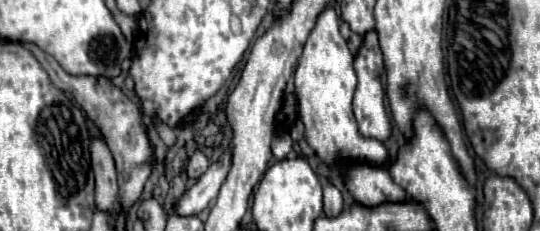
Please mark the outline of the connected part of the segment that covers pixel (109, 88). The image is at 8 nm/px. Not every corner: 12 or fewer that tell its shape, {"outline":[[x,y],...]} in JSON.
{"outline":[[18,44],[70,92],[116,160],[124,214],[156,164],[138,106],[108,78],[72,76]]}

